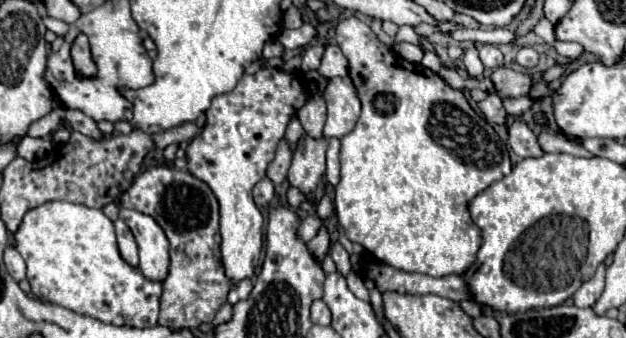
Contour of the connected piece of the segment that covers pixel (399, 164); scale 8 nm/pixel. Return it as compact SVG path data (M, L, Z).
M354 16L342 20L336 26L336 42L350 62L350 80L362 102L360 120L354 130L340 140L342 172L334 194L338 222L352 242L358 242L376 260L392 268L434 278L466 274L482 246L482 230L472 222L468 204L504 176L500 170L510 170L506 144L498 138L494 128L470 108L460 90L450 88L438 74L422 64L406 62L394 50L388 50L366 22Z

